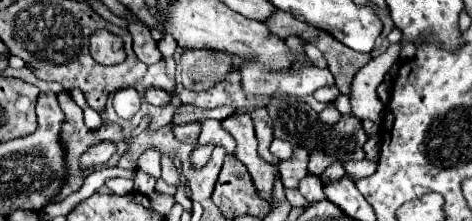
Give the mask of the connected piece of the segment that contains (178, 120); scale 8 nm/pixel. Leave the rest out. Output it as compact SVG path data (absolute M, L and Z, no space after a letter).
M181 106L175 114L173 114L173 124L175 126L183 126L189 122L197 122L197 120L205 120L203 110L193 108L193 106Z

